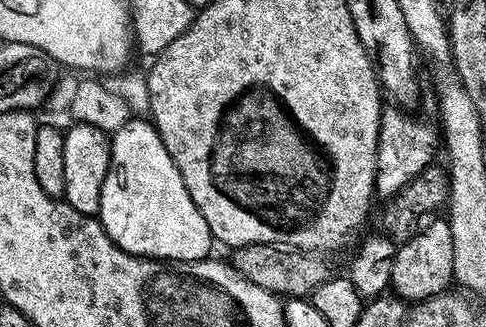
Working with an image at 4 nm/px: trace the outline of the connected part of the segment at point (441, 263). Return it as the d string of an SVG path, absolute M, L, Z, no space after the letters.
M439 218L428 219L422 227L412 232L409 239L402 241L395 249L391 288L394 295L404 302L433 298L437 294L448 291L455 279L451 222L446 218L435 219Z

